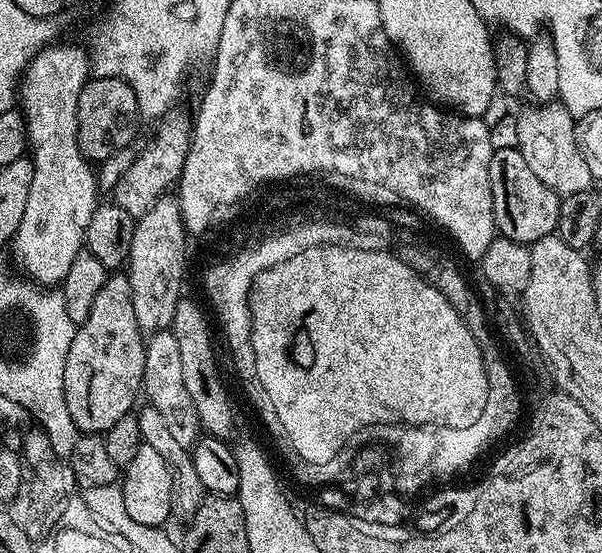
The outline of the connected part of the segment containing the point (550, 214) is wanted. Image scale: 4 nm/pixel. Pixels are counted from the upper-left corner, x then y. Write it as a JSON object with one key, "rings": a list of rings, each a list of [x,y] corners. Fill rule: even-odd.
{"rings":[[[496,148],[489,163],[489,183],[493,191],[493,215],[499,237],[507,237],[518,244],[530,246],[543,237],[550,237],[559,227],[560,195],[533,175],[522,159],[521,151]]]}

